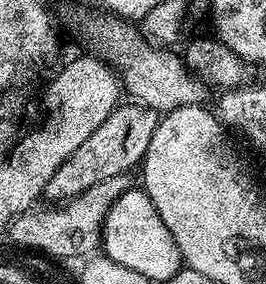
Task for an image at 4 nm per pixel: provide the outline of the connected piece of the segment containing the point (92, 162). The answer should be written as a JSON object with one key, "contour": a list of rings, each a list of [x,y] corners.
{"contour":[[[135,101],[121,102],[110,113],[110,117],[106,117],[106,121],[102,121],[102,125],[98,125],[98,129],[94,129],[94,133],[90,133],[90,137],[86,137],[86,141],[82,141],[82,145],[78,145],[78,149],[74,149],[66,161],[62,161],[62,165],[58,165],[58,173],[50,177],[50,185],[46,185],[43,198],[48,201],[67,201],[90,189],[90,185],[106,181],[106,177],[129,174],[133,170],[131,167],[143,160],[154,137],[157,122],[157,112],[149,107]]]}

